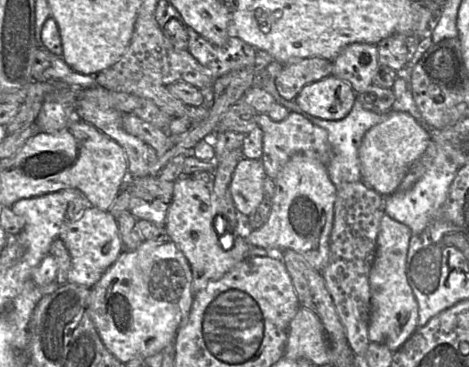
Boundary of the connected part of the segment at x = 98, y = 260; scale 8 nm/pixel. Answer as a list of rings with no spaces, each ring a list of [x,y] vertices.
[[[91,205],[87,206],[76,220],[65,223],[59,238],[64,242],[71,257],[67,281],[88,288],[100,280],[124,250],[114,216],[109,211],[102,211]]]

